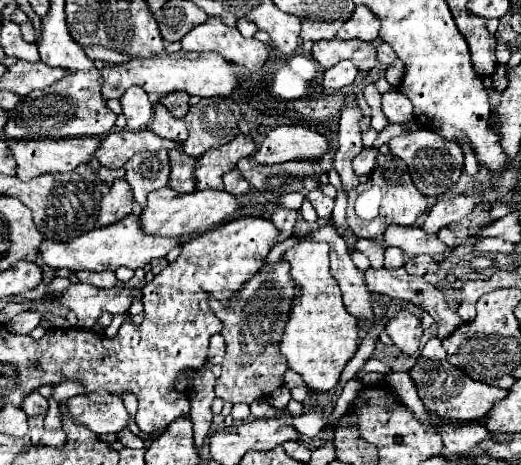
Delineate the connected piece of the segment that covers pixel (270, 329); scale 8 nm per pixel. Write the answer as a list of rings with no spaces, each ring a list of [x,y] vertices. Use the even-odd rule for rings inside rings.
[[[281,260],[277,264],[267,264],[257,276],[253,276],[243,290],[233,298],[229,308],[221,302],[211,300],[211,308],[223,322],[223,338],[227,342],[227,352],[223,358],[223,374],[217,378],[215,394],[225,402],[251,404],[253,400],[267,398],[269,392],[283,386],[283,374],[287,370],[285,358],[279,354],[279,342],[289,318],[291,298],[295,296],[295,284],[289,276],[289,266]]]

